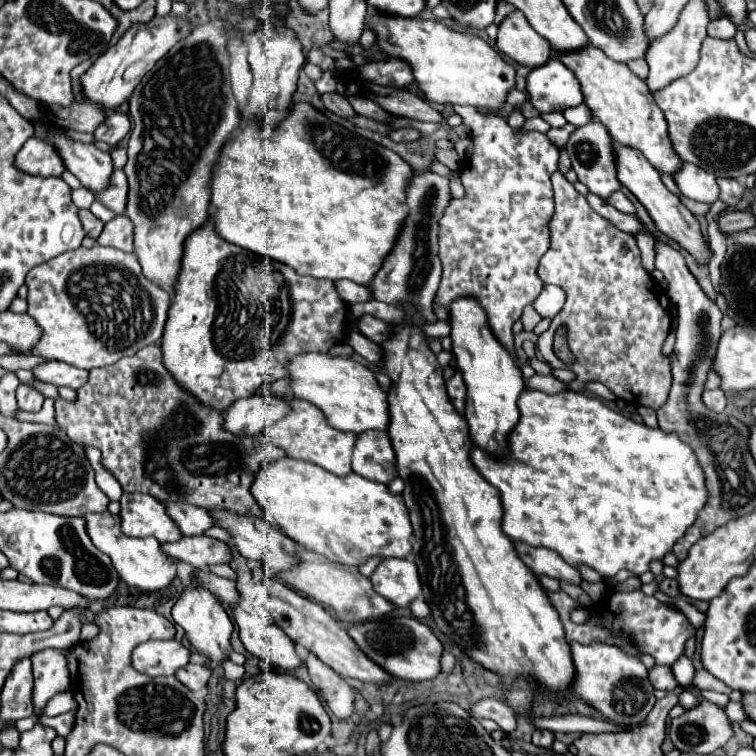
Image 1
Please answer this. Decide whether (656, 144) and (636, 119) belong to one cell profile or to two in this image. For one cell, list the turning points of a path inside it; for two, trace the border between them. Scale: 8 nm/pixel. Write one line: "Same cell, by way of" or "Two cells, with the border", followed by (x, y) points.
Same cell, by way of (645, 134)

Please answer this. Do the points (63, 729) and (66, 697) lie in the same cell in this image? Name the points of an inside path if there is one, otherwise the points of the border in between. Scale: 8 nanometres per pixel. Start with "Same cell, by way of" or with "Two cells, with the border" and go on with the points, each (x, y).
Two cells, with the border (46, 713), (47, 716), (55, 717), (67, 713), (69, 711), (76, 711)

